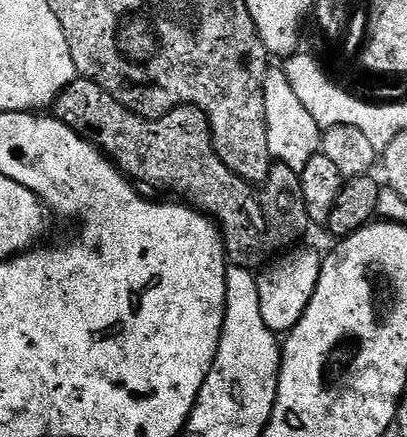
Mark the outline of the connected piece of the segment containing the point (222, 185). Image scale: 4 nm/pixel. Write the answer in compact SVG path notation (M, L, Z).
M78 78L57 96L51 112L64 124L71 126L75 134L94 144L134 185L146 184L149 188L162 188L165 192L177 191L178 201L188 204L216 222L221 229L221 238L225 241L225 254L230 265L250 270L264 269L271 258L292 249L300 241L297 239L305 231L310 231L307 202L303 202L300 175L291 167L277 162L269 172L268 180L256 188L231 170L227 170L213 145L213 131L209 129L207 114L199 110L199 106L180 104L158 120L147 120L144 116L127 110L95 82Z

